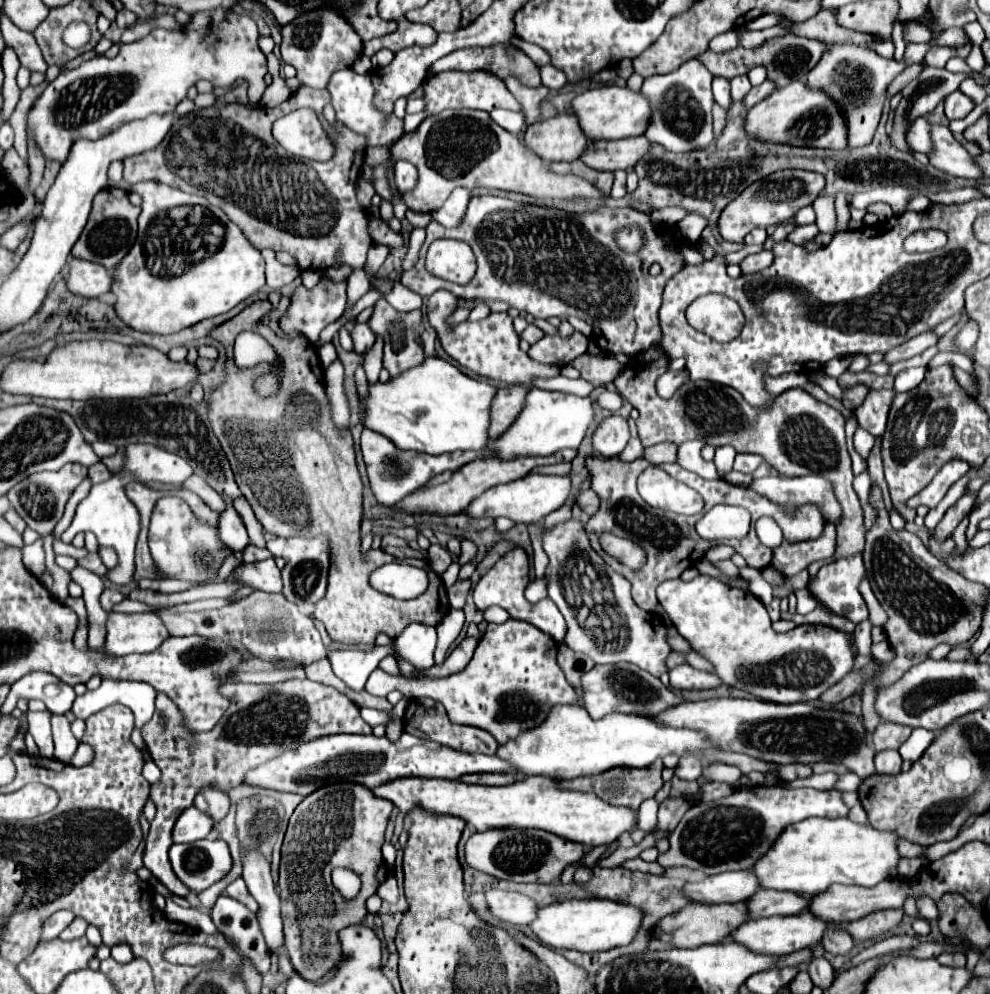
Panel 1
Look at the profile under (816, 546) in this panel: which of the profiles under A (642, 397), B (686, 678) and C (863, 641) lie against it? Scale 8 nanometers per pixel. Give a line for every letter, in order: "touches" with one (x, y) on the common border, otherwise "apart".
A: touches (836, 541)
B: apart
C: apart

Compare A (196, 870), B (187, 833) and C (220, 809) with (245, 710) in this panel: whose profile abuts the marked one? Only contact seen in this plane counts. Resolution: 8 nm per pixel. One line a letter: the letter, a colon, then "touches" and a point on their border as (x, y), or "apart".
A: touches (173, 870)
B: touches (176, 822)
C: touches (207, 787)

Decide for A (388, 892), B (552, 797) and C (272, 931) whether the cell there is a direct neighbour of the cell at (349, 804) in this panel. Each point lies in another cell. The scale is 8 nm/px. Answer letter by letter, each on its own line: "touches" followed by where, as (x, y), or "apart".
A: touches (382, 882)
B: touches (381, 797)
C: touches (281, 914)

